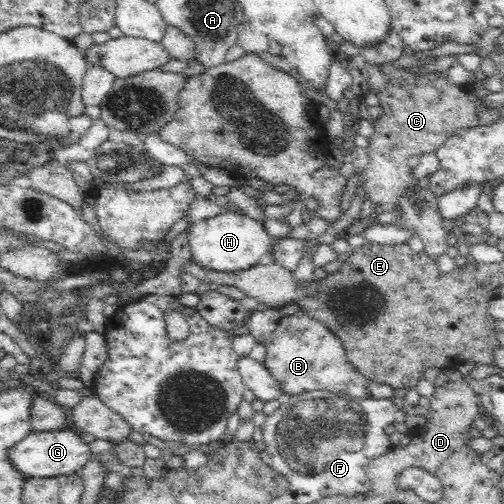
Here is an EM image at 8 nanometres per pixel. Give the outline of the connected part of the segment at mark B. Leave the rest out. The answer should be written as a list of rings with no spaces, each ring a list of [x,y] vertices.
[[[302,310],[288,316],[263,342],[266,358],[263,365],[282,385],[286,397],[324,391],[358,399],[390,399],[394,389],[386,384],[374,384],[366,379],[346,356],[343,344],[320,322],[310,319]]]

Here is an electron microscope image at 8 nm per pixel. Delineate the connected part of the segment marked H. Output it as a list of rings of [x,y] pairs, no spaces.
[[[223,210],[212,218],[195,222],[189,232],[192,261],[200,267],[217,272],[237,272],[264,262],[269,247],[273,244],[260,221],[233,210]]]

